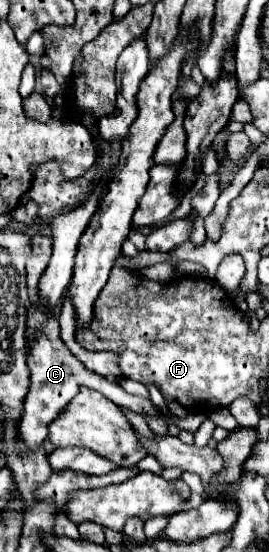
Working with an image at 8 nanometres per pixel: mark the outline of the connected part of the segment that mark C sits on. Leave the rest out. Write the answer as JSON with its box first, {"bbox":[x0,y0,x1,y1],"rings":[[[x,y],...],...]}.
{"bbox":[19,315,161,447],"rings":[[[49,315],[45,323],[39,323],[33,339],[27,345],[27,365],[31,369],[31,387],[29,393],[25,397],[25,413],[23,419],[19,423],[19,437],[25,445],[29,447],[37,447],[45,441],[47,437],[47,427],[49,423],[61,413],[61,409],[79,393],[79,387],[89,387],[95,389],[99,393],[103,393],[107,399],[111,399],[113,403],[117,403],[119,407],[127,407],[133,413],[145,415],[145,417],[161,417],[161,411],[157,409],[157,405],[153,405],[153,401],[149,397],[135,397],[125,393],[117,383],[107,381],[105,377],[89,371],[61,341],[59,335],[59,321]]]}

